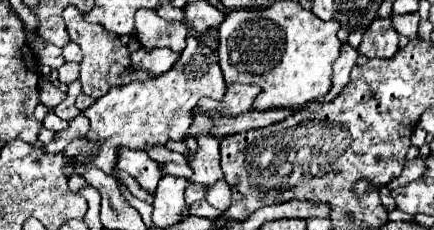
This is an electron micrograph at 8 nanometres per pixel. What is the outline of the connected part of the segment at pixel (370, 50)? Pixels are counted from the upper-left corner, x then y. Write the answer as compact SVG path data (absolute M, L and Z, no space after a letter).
M378 18L362 34L358 48L366 58L392 58L398 52L398 32L392 28L392 18Z

